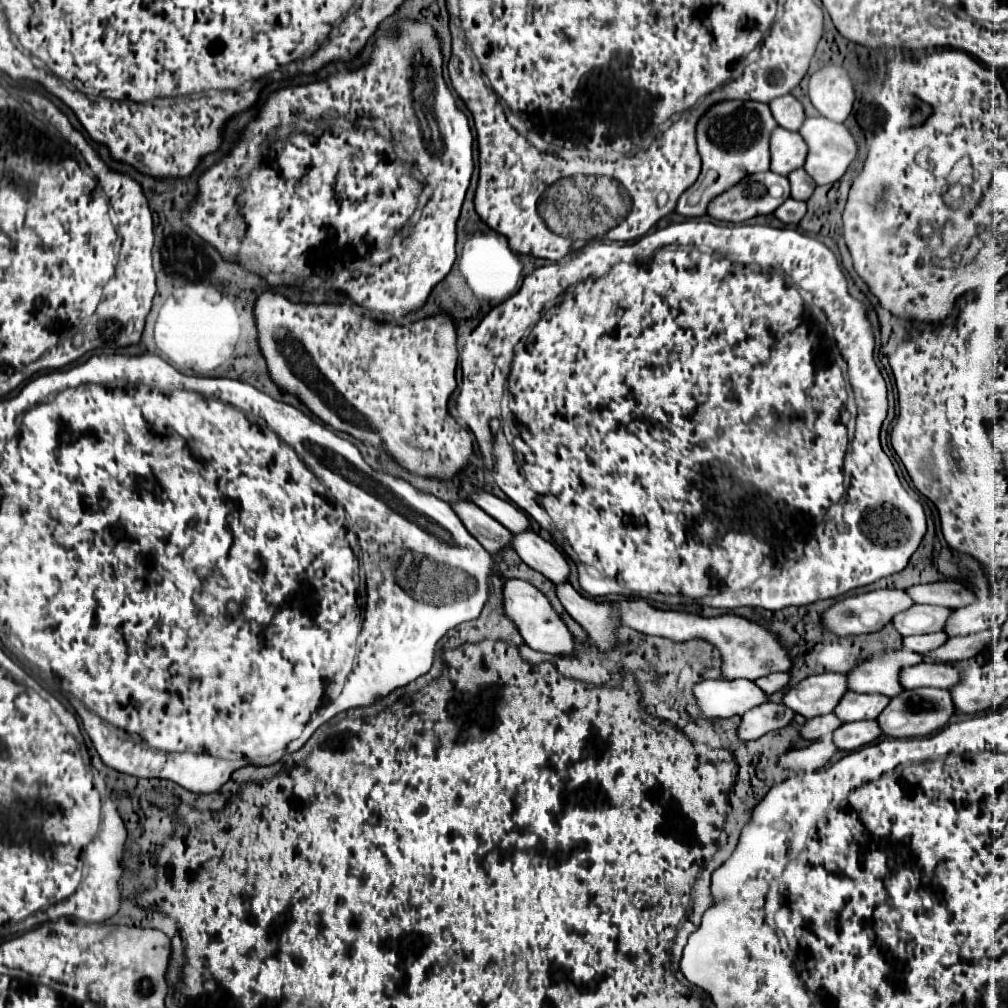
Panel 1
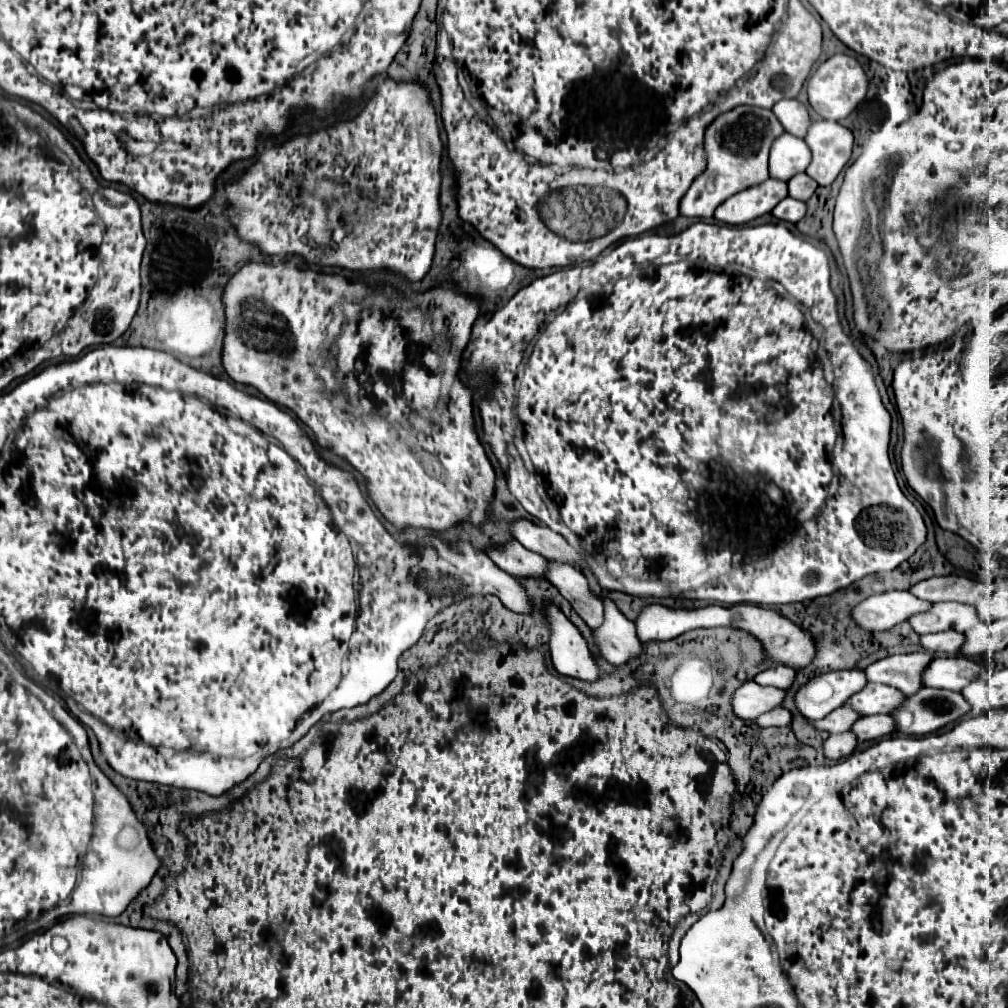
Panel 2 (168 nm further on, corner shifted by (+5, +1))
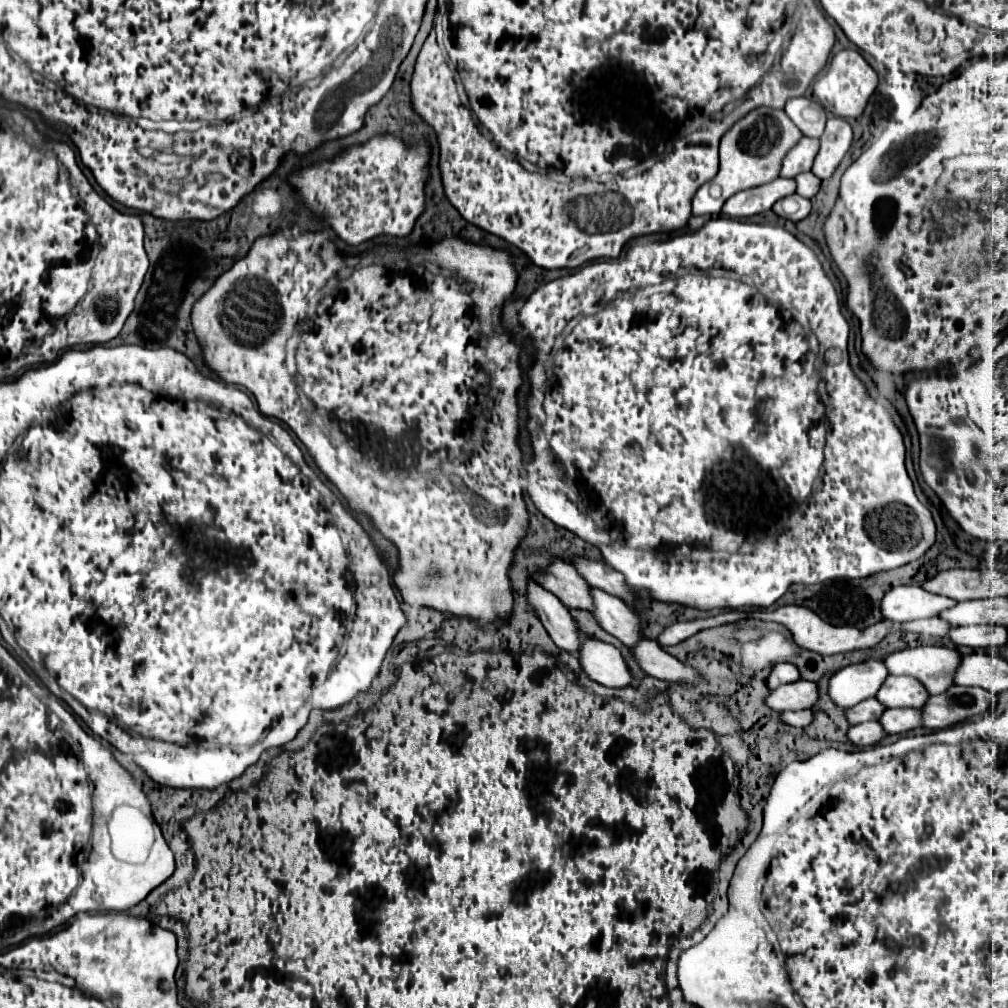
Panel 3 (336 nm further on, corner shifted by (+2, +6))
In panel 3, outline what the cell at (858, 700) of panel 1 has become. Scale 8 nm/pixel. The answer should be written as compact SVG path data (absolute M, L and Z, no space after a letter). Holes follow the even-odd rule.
M888 675L886 681L882 683L882 687L878 689L876 699L884 707L914 707L914 709L920 709L928 699L928 691L924 689L922 683L914 681L914 677Z

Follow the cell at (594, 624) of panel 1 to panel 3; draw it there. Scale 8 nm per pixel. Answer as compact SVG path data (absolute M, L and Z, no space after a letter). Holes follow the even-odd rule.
M638 639L634 647L630 647L636 663L642 667L642 671L650 677L664 679L664 681L692 681L698 677L694 669L686 667L672 655L664 653L664 649L658 645L658 641L652 639Z

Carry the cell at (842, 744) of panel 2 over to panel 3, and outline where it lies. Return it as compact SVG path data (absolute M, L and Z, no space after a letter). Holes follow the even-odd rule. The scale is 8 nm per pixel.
M862 723L862 725L854 725L848 729L848 741L856 747L870 747L876 745L882 737L886 737L886 731L882 729L880 723Z

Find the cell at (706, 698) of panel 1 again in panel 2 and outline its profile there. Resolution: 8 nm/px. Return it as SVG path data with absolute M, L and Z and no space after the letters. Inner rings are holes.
M745 682L733 694L733 712L743 720L755 720L757 716L781 706L785 700L785 690L765 688L757 682Z

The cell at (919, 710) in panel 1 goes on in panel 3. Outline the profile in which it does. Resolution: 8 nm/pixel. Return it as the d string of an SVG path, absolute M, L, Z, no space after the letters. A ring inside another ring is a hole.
M952 685L940 695L930 695L922 707L922 727L944 729L974 715L984 715L994 703L994 695L982 687Z

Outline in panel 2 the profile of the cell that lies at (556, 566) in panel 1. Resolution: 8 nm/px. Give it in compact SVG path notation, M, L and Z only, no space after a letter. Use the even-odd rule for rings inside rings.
M549 562L549 570L547 570L547 580L561 592L561 596L565 600L569 600L569 604L573 606L573 610L585 620L585 624L595 630L603 624L603 600L601 596L593 594L589 590L587 578L567 566L567 564L557 564L557 562Z

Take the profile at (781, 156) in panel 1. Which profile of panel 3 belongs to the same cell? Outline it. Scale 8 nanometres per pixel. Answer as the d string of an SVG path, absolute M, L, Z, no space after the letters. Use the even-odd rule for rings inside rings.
M802 137L784 157L780 177L796 177L802 171L812 169L812 161L818 153L818 139L812 137Z

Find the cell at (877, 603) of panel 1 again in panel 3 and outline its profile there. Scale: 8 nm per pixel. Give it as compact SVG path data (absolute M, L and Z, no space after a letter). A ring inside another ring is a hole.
M920 585L892 587L880 601L884 619L890 621L914 621L924 617L936 617L940 611L956 605L954 599L924 591Z

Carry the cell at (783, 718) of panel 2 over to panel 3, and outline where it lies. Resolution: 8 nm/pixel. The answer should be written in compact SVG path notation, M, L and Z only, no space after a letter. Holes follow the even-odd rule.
M810 709L784 711L784 713L780 713L780 719L782 719L786 725L792 725L792 727L806 727L806 725L812 721L812 711L810 711Z

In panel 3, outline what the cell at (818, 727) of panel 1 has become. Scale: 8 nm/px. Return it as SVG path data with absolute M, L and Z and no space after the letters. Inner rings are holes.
M866 699L866 701L860 701L858 705L846 709L846 719L850 721L850 725L858 725L864 721L878 721L882 711L884 711L884 707L876 699Z

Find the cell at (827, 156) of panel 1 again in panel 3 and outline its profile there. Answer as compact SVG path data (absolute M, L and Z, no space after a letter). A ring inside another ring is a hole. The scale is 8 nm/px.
M830 117L824 129L824 135L820 137L820 151L814 159L812 173L820 179L830 179L844 155L848 153L852 145L852 127L846 119Z

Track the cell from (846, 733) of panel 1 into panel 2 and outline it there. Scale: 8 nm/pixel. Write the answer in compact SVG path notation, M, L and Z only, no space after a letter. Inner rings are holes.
M863 716L851 728L855 736L863 740L877 740L895 732L895 720L891 716Z

